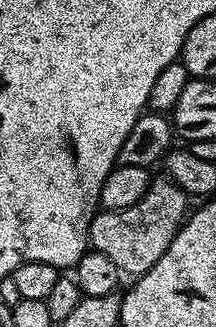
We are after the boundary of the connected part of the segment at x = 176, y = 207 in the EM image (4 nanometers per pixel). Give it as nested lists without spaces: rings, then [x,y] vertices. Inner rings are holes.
[[[154,177],[150,181],[147,196],[143,196],[139,204],[131,204],[131,208],[122,210],[101,210],[93,215],[89,245],[92,249],[103,252],[103,256],[108,256],[121,269],[122,275],[145,274],[155,264],[155,260],[167,252],[171,240],[181,229],[190,209],[188,201],[190,199],[185,191],[180,190],[168,177]]]

